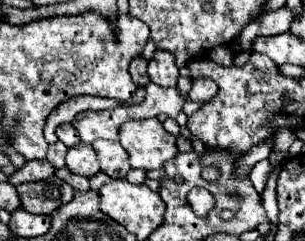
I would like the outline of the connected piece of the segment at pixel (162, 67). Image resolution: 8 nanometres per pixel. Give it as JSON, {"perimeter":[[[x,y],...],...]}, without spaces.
{"perimeter":[[[156,51],[154,57],[148,61],[148,75],[150,81],[160,87],[176,87],[178,67],[174,63],[174,55],[166,51]]]}

